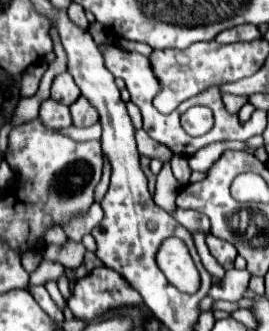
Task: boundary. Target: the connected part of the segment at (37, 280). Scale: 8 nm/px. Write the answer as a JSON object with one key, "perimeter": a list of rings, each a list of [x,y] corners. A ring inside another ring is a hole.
{"perimeter":[[[42,261],[40,267],[38,267],[38,271],[34,271],[34,273],[30,275],[30,287],[32,287],[32,285],[44,285],[44,283],[48,283],[50,279],[58,281],[58,279],[64,277],[64,275],[67,276],[66,269],[64,269],[60,263]]]}

